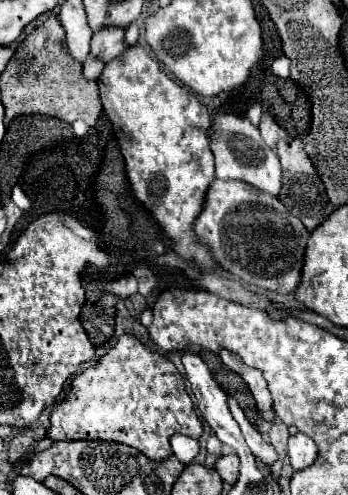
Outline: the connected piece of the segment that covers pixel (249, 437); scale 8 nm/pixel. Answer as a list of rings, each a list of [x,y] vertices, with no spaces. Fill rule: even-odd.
[[[228,395],[228,407],[230,407],[230,413],[232,413],[232,417],[236,419],[236,423],[240,425],[240,429],[242,429],[242,435],[244,435],[244,439],[246,439],[246,443],[248,443],[248,447],[252,449],[252,453],[258,457],[258,459],[262,459],[264,463],[274,463],[276,459],[278,459],[278,453],[274,451],[274,447],[256,431],[256,427],[246,419],[246,415],[244,415],[244,411],[240,409],[240,405],[236,403],[236,399],[234,397],[230,397]]]

